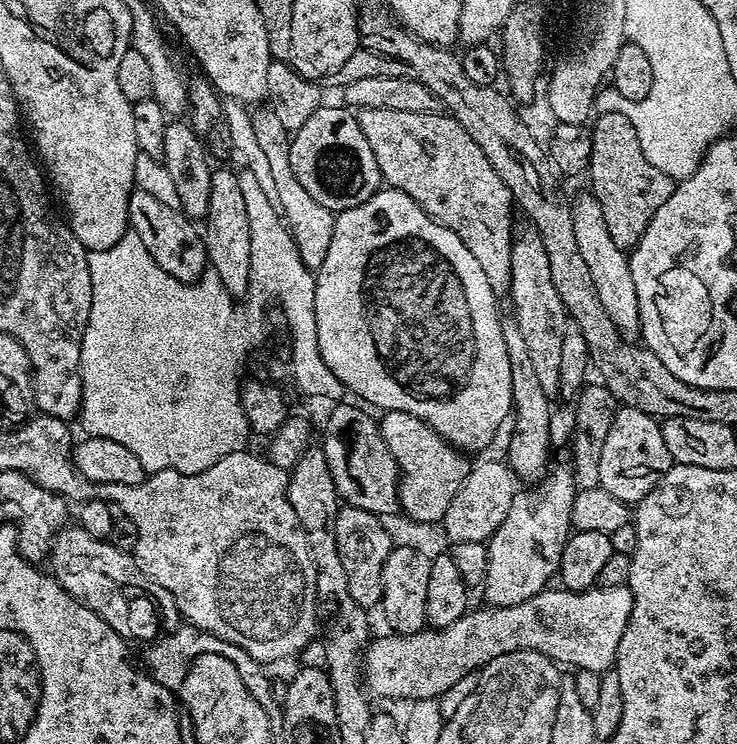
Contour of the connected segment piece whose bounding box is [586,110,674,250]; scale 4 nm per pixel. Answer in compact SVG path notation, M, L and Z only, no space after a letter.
M619 110L598 116L590 124L592 157L586 169L587 175L592 175L590 192L602 206L602 218L606 218L610 238L614 238L618 247L631 250L639 243L646 226L650 226L654 214L658 214L658 206L670 198L674 182L642 154L642 142L629 116Z

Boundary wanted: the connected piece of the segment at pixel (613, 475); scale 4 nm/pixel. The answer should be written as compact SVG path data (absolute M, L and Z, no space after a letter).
M623 406L617 407L614 422L610 422L598 469L600 487L629 506L650 494L650 490L654 490L656 483L671 470L674 463L670 450L666 450L660 425L657 417Z

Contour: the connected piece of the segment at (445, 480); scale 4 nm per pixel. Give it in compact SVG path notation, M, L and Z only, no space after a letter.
M402 410L384 412L378 423L382 438L400 468L400 506L403 515L420 524L443 521L446 506L450 506L454 494L458 494L462 482L466 482L469 457L447 444L433 428L426 426L426 422L414 418L414 414L406 414Z

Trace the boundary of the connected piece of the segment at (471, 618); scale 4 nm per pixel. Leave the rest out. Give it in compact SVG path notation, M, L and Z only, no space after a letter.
M627 584L616 588L597 586L584 592L549 586L514 606L483 607L465 612L454 626L409 636L375 637L362 657L363 687L384 700L435 700L444 696L454 682L473 675L494 658L518 650L549 656L557 665L569 664L572 670L585 668L603 674L616 663L618 642L622 642L626 622L630 622L632 592Z

